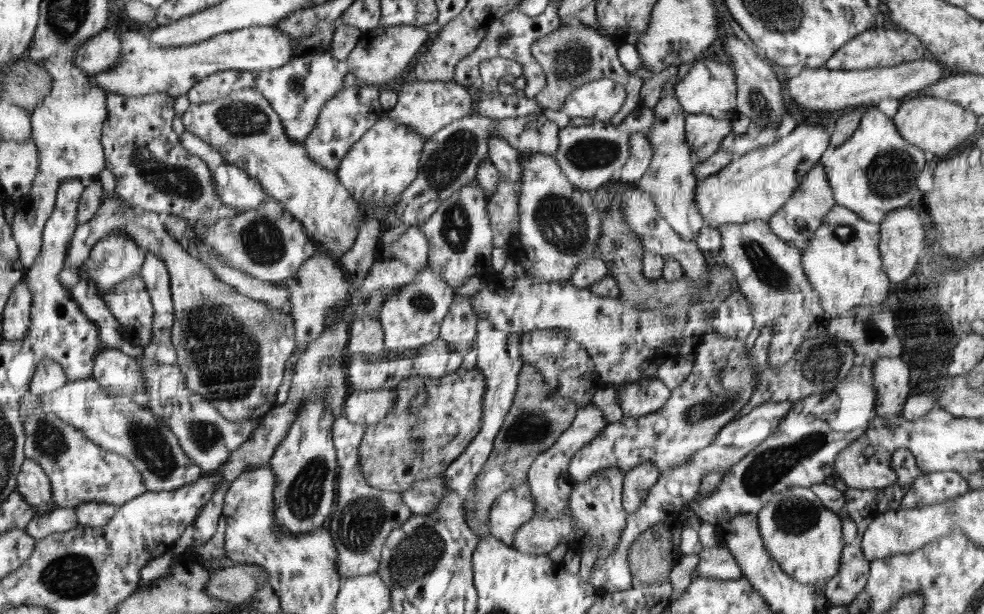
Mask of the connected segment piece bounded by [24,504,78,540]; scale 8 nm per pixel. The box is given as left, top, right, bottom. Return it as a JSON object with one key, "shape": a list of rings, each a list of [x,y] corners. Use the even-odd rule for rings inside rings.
{"shape":[[[53,505],[48,513],[41,516],[35,516],[26,525],[25,531],[32,532],[32,536],[36,536],[36,540],[57,532],[66,532],[78,526],[78,517],[76,509],[59,508]]]}

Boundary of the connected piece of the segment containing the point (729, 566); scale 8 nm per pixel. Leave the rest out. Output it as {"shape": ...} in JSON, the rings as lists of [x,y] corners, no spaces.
{"shape":[[[725,546],[702,549],[697,554],[700,561],[692,569],[692,579],[694,578],[718,578],[718,580],[738,580],[744,577],[734,554]]]}

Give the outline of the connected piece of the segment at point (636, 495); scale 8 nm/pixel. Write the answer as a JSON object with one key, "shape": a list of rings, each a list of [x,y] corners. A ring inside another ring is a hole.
{"shape":[[[644,461],[640,466],[626,473],[623,482],[622,506],[628,514],[639,510],[642,500],[648,495],[648,489],[658,481],[660,475],[660,469],[652,461]]]}

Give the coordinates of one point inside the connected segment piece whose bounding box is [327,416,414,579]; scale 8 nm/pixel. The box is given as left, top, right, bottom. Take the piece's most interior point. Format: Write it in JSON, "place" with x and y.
{"place":[365,516]}

